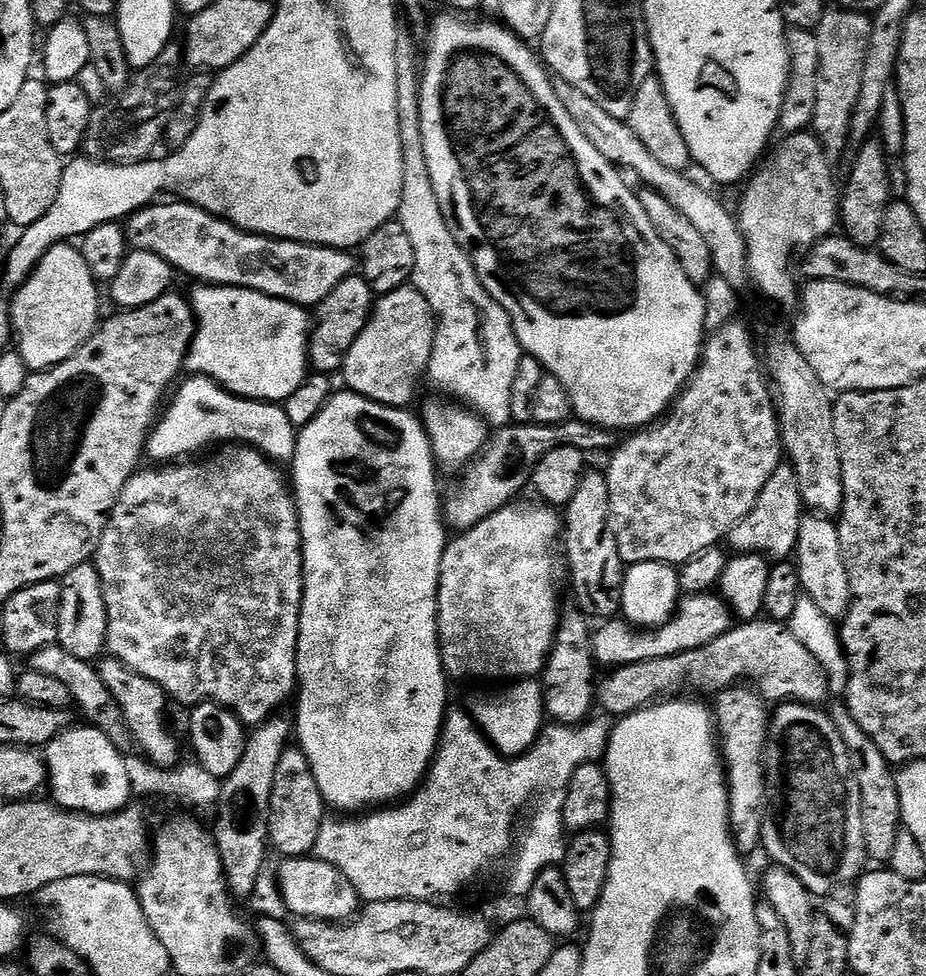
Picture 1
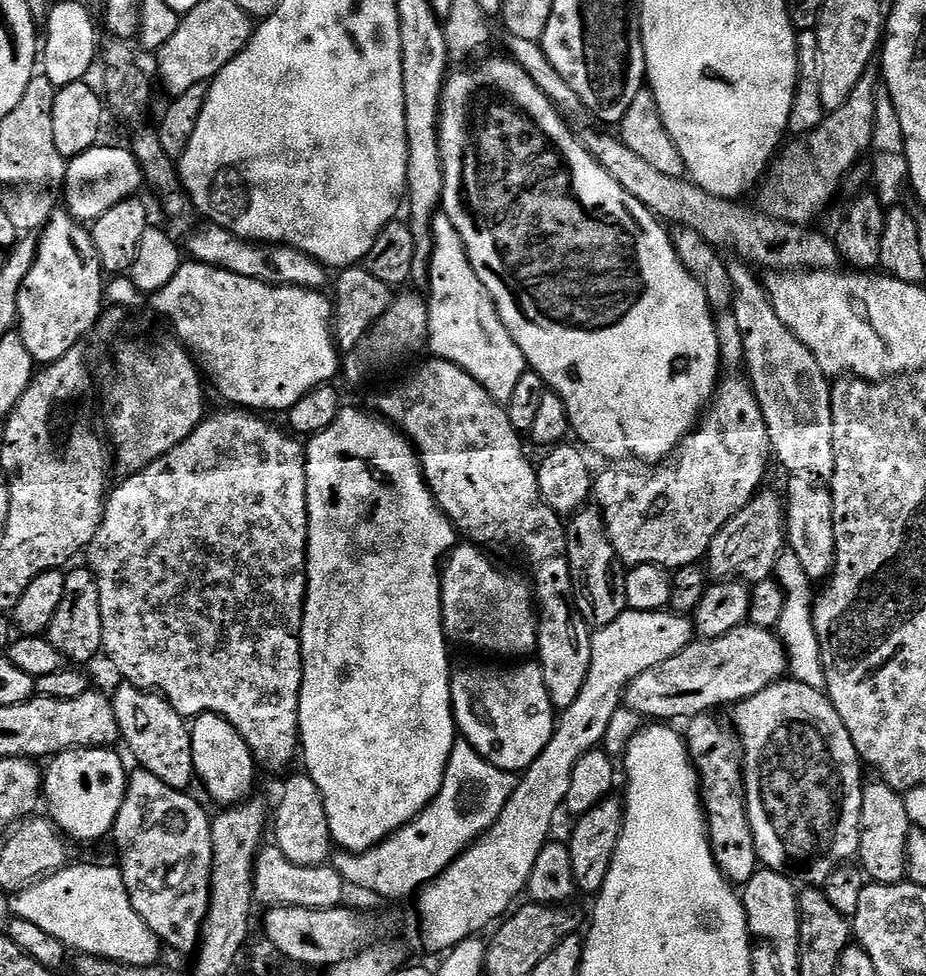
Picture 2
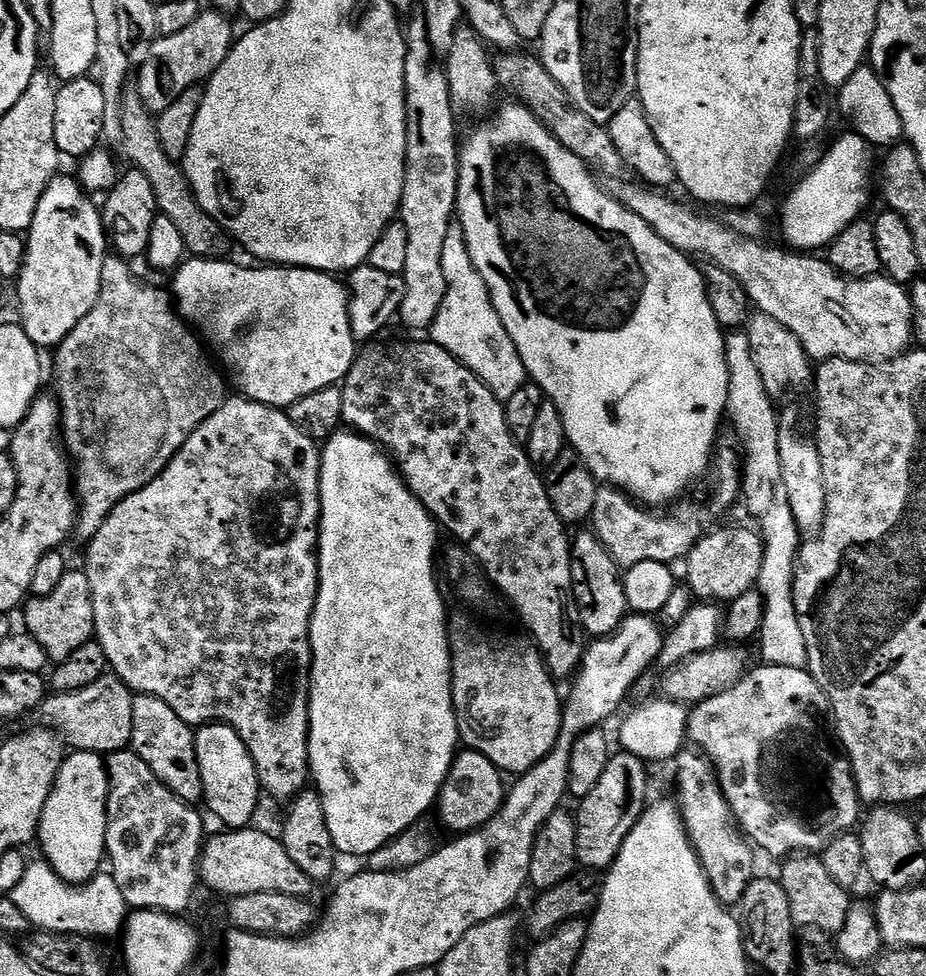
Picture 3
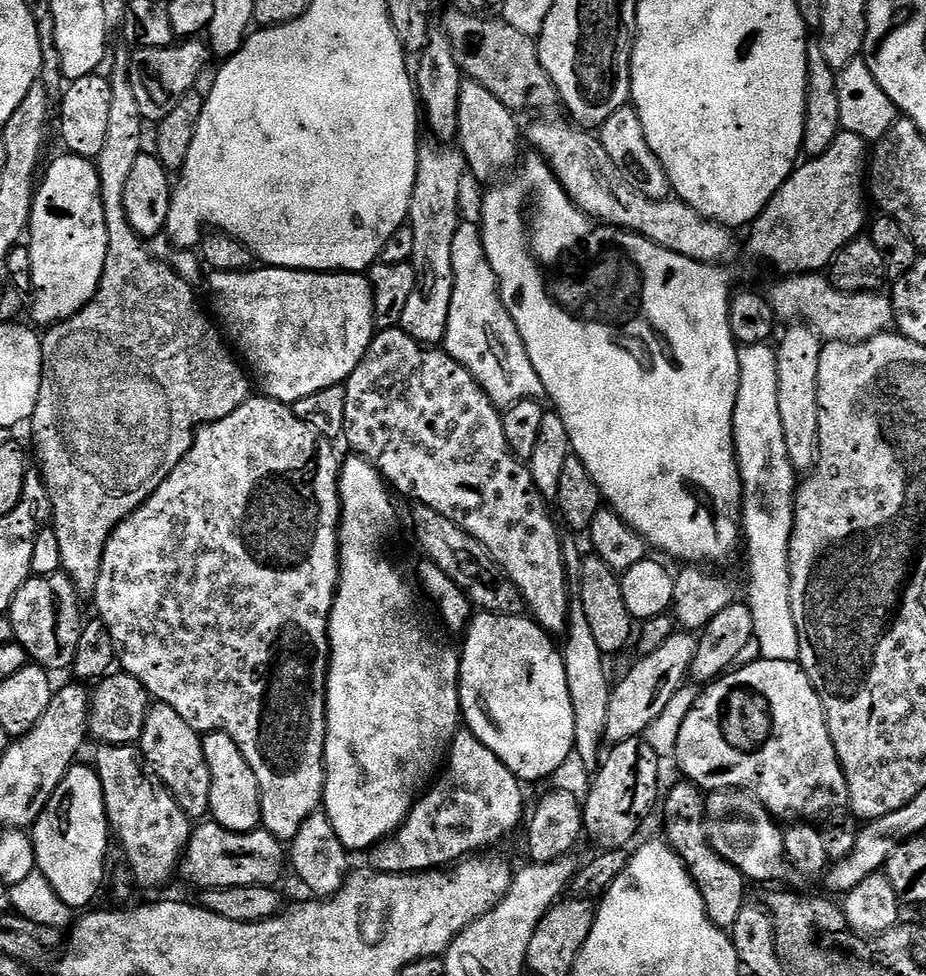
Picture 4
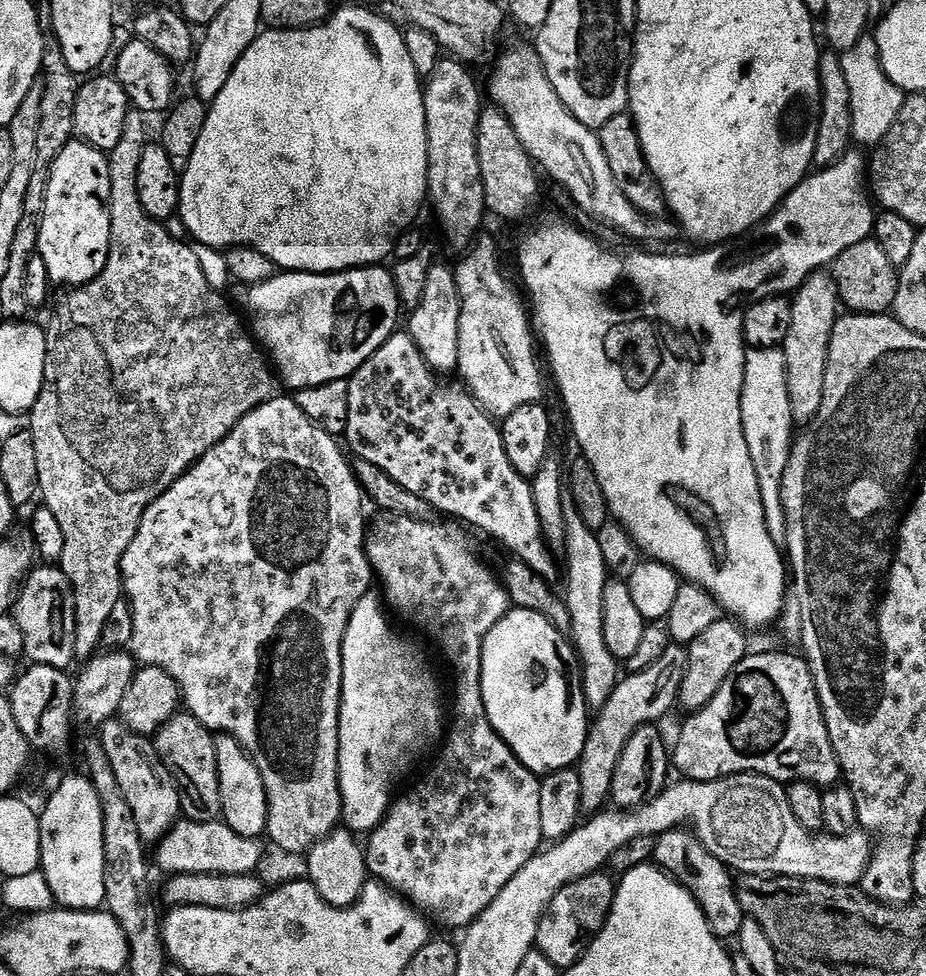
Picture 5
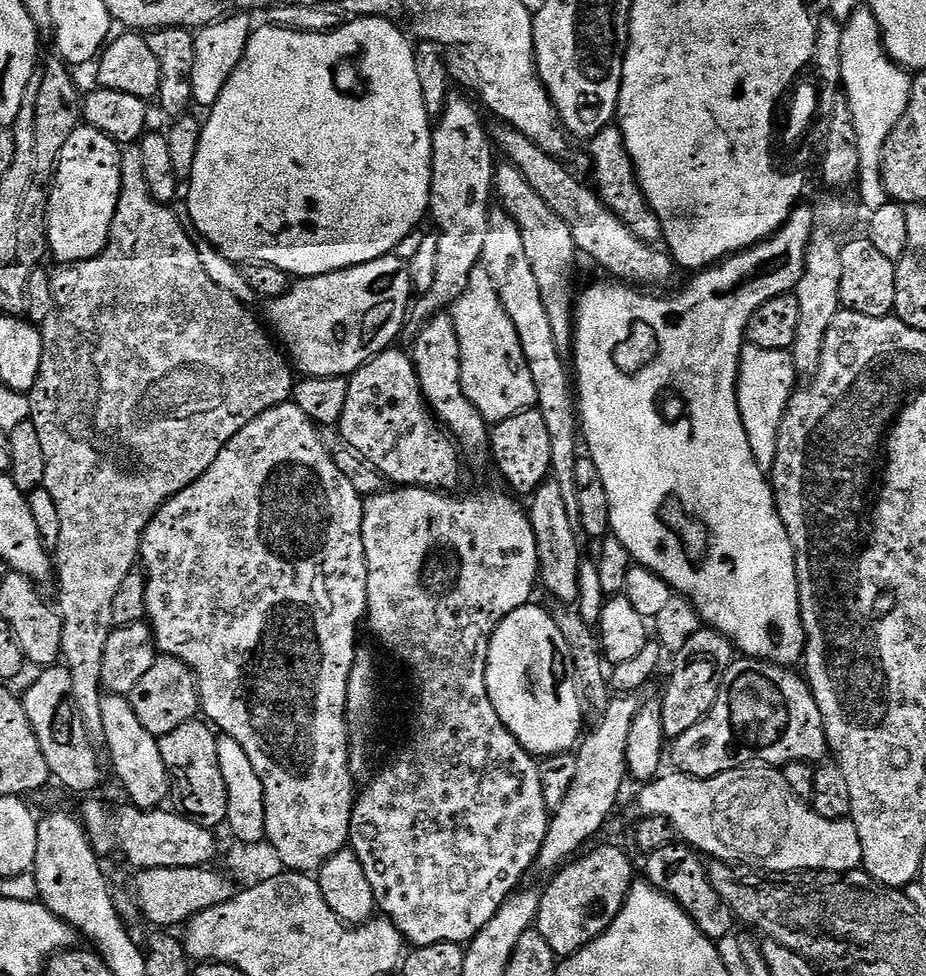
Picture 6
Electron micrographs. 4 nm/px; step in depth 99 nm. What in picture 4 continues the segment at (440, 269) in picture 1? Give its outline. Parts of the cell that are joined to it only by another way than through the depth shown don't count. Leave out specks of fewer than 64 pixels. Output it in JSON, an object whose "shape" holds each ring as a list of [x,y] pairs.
{"shape":[[[461,222],[454,234],[454,298],[442,348],[470,370],[481,390],[498,406],[545,395],[534,362],[526,354],[522,334],[500,297],[500,280],[486,258],[486,246],[476,222]]]}

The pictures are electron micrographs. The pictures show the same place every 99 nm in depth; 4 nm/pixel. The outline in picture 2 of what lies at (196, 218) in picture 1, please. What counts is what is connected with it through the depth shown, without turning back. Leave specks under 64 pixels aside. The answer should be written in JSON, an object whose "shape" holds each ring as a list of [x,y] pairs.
{"shape":[[[215,222],[209,223],[208,228],[200,228],[188,240],[187,255],[193,261],[199,261],[201,264],[208,264],[210,267],[223,268],[226,271],[232,271],[234,274],[241,275],[242,278],[254,278],[267,284],[294,284],[297,288],[323,289],[324,283],[330,275],[329,269],[315,260],[310,254],[306,254],[297,248],[286,248],[282,244],[262,244],[250,240],[243,240],[225,228],[219,228]]]}

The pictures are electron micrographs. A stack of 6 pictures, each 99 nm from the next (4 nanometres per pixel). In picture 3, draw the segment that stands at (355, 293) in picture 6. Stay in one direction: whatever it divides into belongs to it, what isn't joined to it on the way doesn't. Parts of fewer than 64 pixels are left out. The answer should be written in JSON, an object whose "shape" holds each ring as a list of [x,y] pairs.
{"shape":[[[191,257],[183,261],[173,275],[174,282],[170,292],[177,311],[185,319],[191,322],[201,333],[206,332],[211,344],[220,356],[223,364],[228,368],[229,381],[236,386],[235,391],[241,396],[247,396],[254,402],[268,404],[272,408],[286,410],[298,398],[306,398],[306,394],[314,394],[314,390],[322,390],[339,385],[344,377],[352,369],[352,363],[358,355],[358,342],[352,333],[350,326],[350,314],[348,313],[348,289],[340,284],[335,275],[326,272],[315,272],[313,268],[293,268],[291,266],[256,266],[260,268],[242,268],[224,258],[204,259]]]}

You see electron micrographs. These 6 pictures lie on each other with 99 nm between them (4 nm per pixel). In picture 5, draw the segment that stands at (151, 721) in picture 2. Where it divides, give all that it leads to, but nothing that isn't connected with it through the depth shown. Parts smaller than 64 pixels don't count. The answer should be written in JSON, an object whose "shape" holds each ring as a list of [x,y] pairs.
{"shape":[[[177,714],[169,724],[160,727],[154,737],[154,743],[160,760],[168,767],[169,774],[175,778],[176,787],[180,790],[181,813],[194,822],[220,820],[222,813],[216,736],[190,714]]]}

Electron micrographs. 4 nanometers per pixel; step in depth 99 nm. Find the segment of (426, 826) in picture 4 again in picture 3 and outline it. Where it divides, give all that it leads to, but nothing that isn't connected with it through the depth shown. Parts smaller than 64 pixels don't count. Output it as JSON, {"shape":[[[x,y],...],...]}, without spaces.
{"shape":[[[464,750],[452,761],[452,769],[448,771],[446,782],[440,791],[438,812],[440,808],[440,820],[452,831],[452,834],[474,832],[490,818],[498,814],[498,810],[504,805],[506,795],[505,777],[490,758],[486,758],[480,752]]]}

